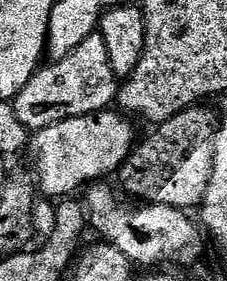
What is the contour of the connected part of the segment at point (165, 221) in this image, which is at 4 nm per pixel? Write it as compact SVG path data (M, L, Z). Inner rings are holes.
M105 174L100 176L87 177L82 184L78 184L69 196L74 207L79 209L85 221L85 233L92 242L106 242L108 237L119 237L117 249L130 259L132 263L150 263L157 259L165 262L185 263L186 265L196 264L205 249L205 237L200 227L189 217L182 213L182 208L168 202L145 203L139 209L123 201L125 186L116 174Z

